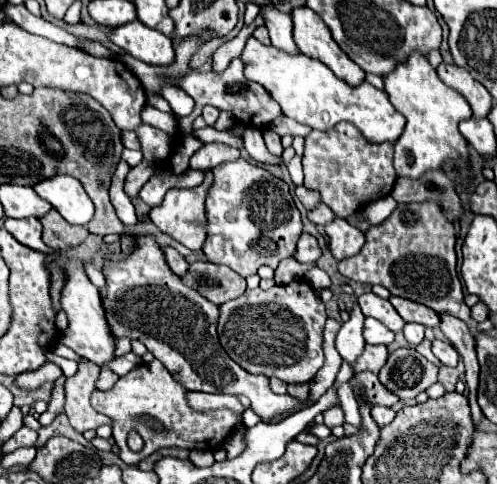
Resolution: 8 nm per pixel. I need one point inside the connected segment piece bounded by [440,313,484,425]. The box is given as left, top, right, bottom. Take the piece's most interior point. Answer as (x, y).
(456, 331)

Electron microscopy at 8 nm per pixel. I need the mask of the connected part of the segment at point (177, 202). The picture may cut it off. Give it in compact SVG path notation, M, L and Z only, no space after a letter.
M206 171L206 179L202 185L194 187L194 189L170 189L162 201L162 205L154 207L150 211L150 219L154 221L154 225L164 231L166 235L174 237L178 243L186 245L188 249L196 251L196 249L202 249L204 241L206 241L206 209L204 209L204 195L208 193L208 189L212 187L212 181L214 181L213 174L210 171Z

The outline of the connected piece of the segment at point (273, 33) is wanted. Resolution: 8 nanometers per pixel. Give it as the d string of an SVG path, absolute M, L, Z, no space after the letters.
M262 7L262 15L266 19L272 45L290 55L300 55L292 35L292 17L286 13L278 13L276 9L270 9L270 7Z

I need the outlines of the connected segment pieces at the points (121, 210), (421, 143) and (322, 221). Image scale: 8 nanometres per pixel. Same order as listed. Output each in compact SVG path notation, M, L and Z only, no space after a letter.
M126 161L118 163L118 169L112 177L112 185L110 185L110 201L120 217L120 221L124 225L138 225L138 217L136 217L136 209L130 201L130 197L124 193L124 179L130 171L130 165Z
M412 53L406 63L396 67L390 75L384 77L386 93L396 107L406 117L406 129L400 139L394 143L394 169L398 177L422 177L426 171L442 171L444 163L450 161L458 179L464 187L472 183L472 167L468 141L458 131L458 123L472 117L468 101L448 85L440 81L436 71L430 67L428 59L420 53Z
M318 205L314 211L308 211L308 219L316 225L328 225L332 223L332 219L336 219L336 215L328 209L328 205Z

